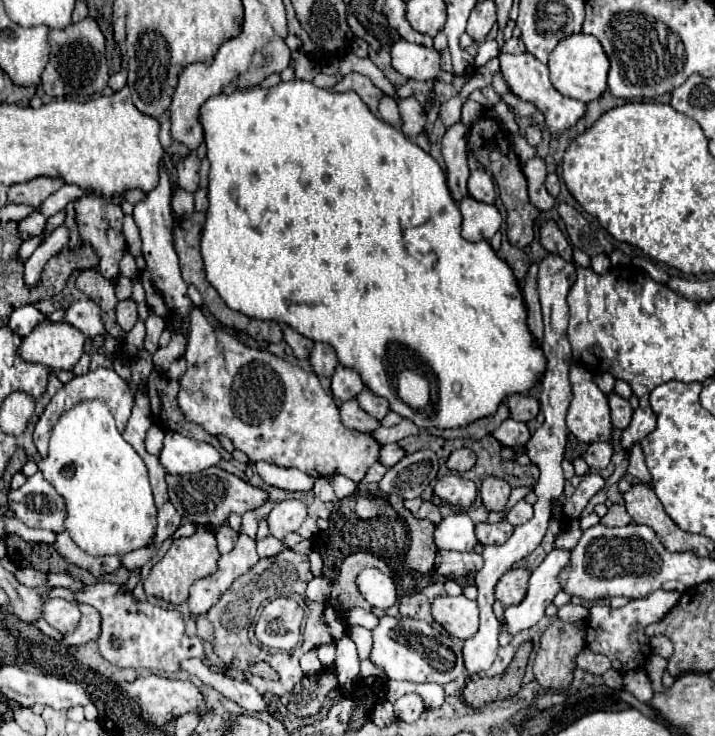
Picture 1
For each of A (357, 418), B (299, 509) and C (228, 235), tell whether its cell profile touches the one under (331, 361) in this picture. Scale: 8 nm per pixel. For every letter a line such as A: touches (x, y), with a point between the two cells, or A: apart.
A: apart
B: apart
C: touches (330, 346)

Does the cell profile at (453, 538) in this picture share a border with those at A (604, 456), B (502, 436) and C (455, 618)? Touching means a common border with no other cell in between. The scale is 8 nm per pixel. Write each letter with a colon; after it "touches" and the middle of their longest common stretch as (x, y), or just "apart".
A: apart
B: apart
C: apart

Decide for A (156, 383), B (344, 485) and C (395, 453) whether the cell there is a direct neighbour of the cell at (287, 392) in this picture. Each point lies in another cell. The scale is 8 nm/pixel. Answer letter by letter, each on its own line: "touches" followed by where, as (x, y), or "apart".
A: touches (186, 417)
B: touches (346, 477)
C: touches (379, 453)

